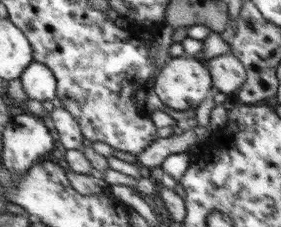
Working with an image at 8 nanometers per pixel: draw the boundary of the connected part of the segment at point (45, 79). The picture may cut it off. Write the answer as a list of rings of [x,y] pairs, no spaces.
[[[33,62],[20,77],[29,99],[39,102],[51,101],[58,95],[58,79],[53,70],[44,63]]]

